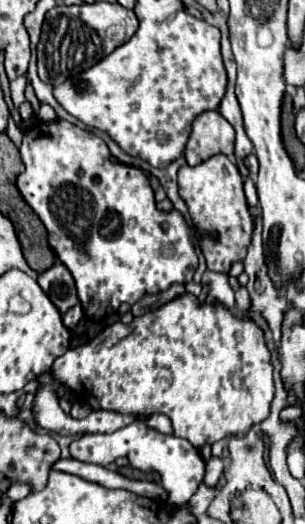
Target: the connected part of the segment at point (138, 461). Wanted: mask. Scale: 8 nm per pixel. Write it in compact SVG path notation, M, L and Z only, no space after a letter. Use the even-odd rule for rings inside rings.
M135 420L133 424L129 424L117 432L111 432L111 434L85 434L71 444L71 458L81 460L81 462L107 466L107 464L115 462L119 456L129 458L131 466L137 470L159 472L161 486L167 490L167 496L169 496L167 504L173 508L181 508L189 500L189 496L193 496L193 492L197 492L197 488L205 476L205 462L203 462L199 450L193 444L189 444L189 440L161 434L161 432L149 428L141 420Z

